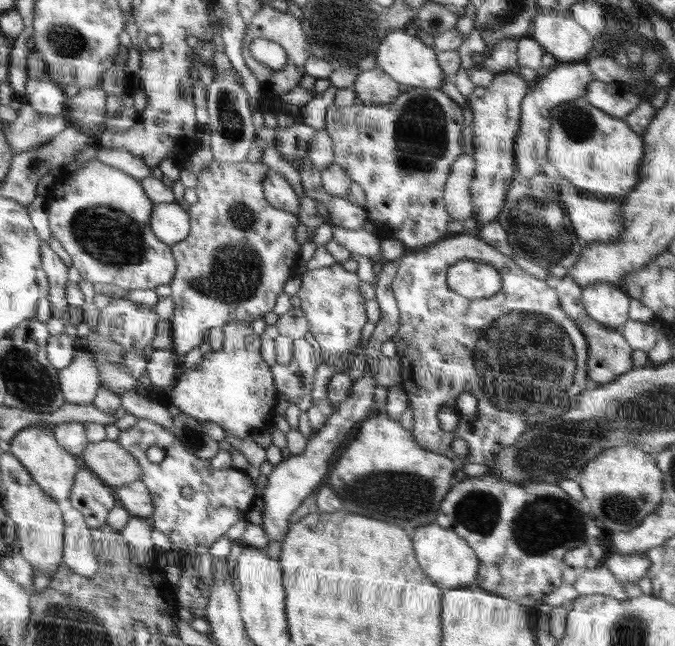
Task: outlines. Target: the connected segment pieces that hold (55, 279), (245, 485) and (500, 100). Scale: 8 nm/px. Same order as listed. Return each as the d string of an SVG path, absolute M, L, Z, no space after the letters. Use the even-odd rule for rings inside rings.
M43 242L43 269L49 280L48 300L52 305L52 318L62 319L67 322L69 306L65 295L65 286L69 283L67 278L68 267L66 264L50 249L49 245Z
M148 420L138 422L125 431L120 431L117 442L120 443L132 458L136 458L142 477L140 478L152 493L155 504L149 520L154 529L163 532L172 542L172 550L186 553L198 544L210 548L213 542L224 537L231 526L242 519L247 519L253 501L258 497L252 479L238 469L215 470L210 459L194 456L168 429ZM150 446L159 446L166 455L163 462L154 464L146 456ZM182 488L192 488L192 497L182 495Z
M519 69L496 74L488 86L476 87L469 95L473 112L474 139L473 157L475 175L470 185L473 218L481 228L497 220L511 187L515 172L515 138L520 130L521 102L529 91L528 82L519 75Z

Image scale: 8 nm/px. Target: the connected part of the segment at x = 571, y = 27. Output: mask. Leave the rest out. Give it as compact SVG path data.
M547 10L536 14L530 37L556 60L588 58L594 53L593 37L570 13Z

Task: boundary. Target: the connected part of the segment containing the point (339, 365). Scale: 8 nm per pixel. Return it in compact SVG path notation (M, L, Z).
M341 264L307 270L300 276L302 285L297 292L301 309L306 315L308 330L322 350L321 362L332 364L340 373L352 367L348 354L358 347L364 325L367 323L366 299L360 293L360 279L355 272L344 270Z

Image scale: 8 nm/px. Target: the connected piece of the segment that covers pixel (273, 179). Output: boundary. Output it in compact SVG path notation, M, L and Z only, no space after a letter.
M270 169L261 180L266 202L274 208L294 215L300 212L298 197L294 188L284 179L284 175Z

